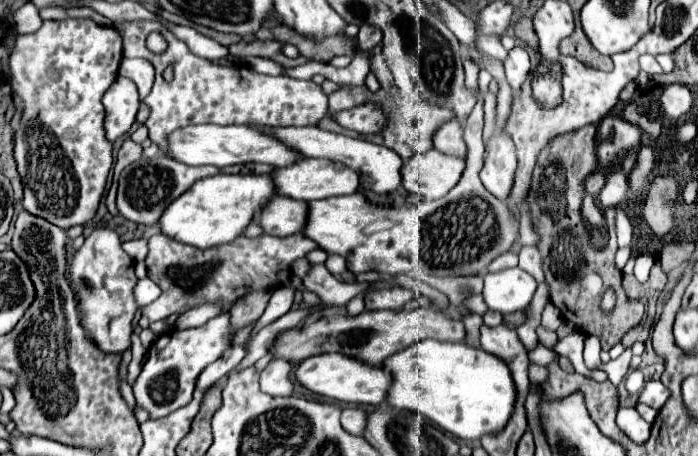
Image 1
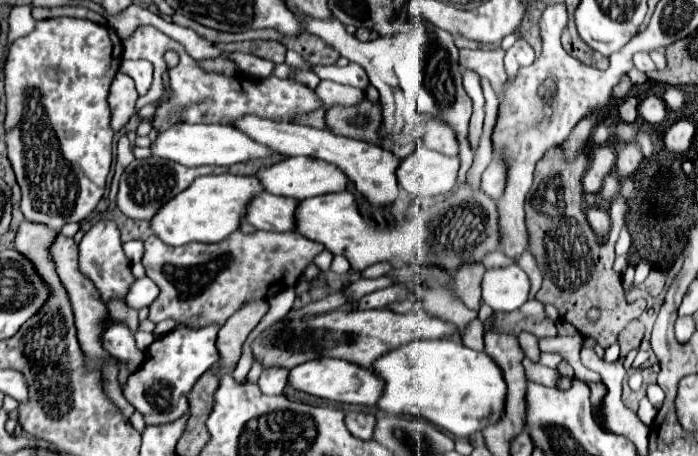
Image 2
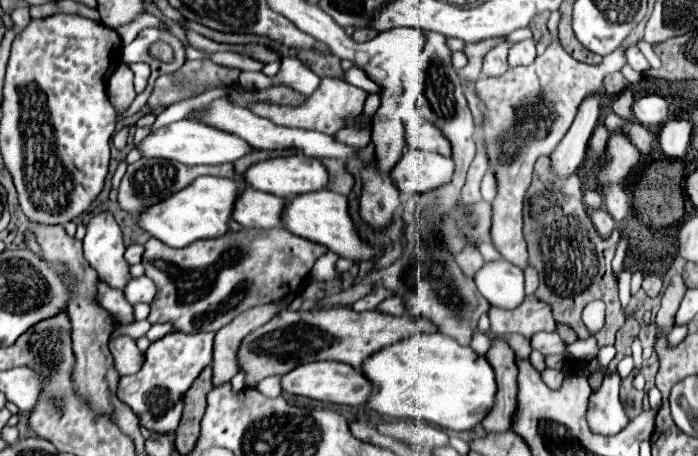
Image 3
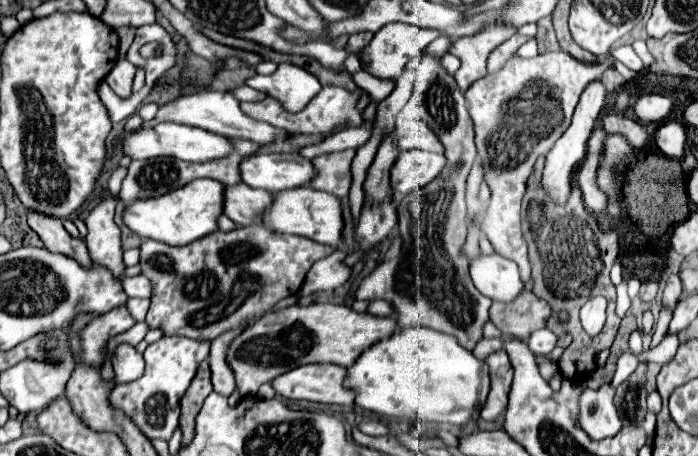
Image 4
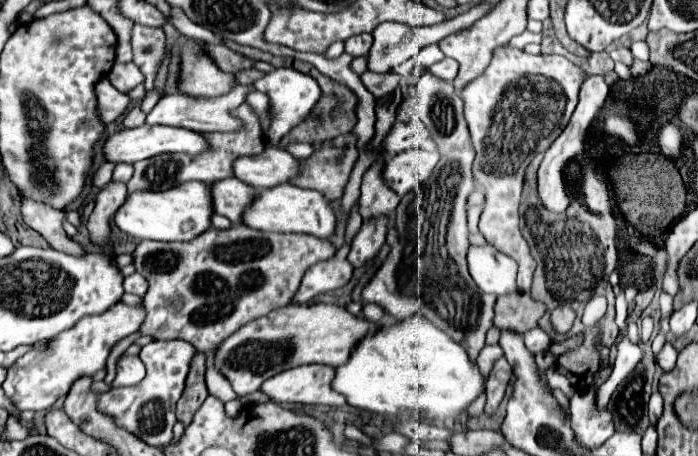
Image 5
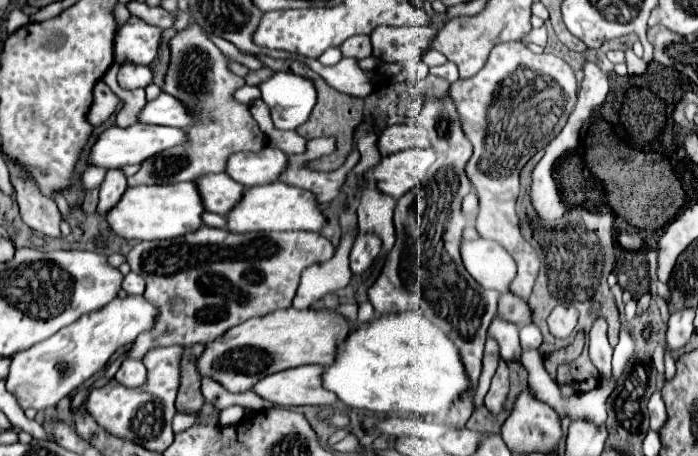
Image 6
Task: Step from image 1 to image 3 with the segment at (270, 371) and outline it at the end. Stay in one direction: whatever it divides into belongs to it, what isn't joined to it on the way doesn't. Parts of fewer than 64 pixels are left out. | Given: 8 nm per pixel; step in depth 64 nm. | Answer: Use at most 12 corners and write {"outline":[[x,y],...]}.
{"outline":[[268,376],[258,384],[264,396],[280,396],[282,376]]}

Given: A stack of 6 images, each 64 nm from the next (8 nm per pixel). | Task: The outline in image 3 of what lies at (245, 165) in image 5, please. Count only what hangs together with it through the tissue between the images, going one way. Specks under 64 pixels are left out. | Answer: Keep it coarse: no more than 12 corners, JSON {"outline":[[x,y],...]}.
{"outline":[[302,154],[258,162],[244,178],[280,198],[328,190],[330,172]]}

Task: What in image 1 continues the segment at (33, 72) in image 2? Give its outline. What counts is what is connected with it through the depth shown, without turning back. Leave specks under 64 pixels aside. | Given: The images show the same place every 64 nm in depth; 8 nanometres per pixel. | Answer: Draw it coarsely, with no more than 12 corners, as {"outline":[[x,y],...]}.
{"outline":[[44,20],[10,54],[24,210],[96,216],[120,32]]}

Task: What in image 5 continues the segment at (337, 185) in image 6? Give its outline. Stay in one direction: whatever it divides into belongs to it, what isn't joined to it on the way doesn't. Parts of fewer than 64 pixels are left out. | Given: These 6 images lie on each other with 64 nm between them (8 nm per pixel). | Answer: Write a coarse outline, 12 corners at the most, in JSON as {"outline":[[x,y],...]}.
{"outline":[[354,146],[302,160],[292,184],[340,200],[356,160]]}

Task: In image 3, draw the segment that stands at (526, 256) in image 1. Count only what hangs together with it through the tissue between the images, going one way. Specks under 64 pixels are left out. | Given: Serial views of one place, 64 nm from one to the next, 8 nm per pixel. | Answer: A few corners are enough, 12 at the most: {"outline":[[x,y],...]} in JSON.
{"outline":[[528,264],[526,294],[532,296],[538,288],[538,272]]}

